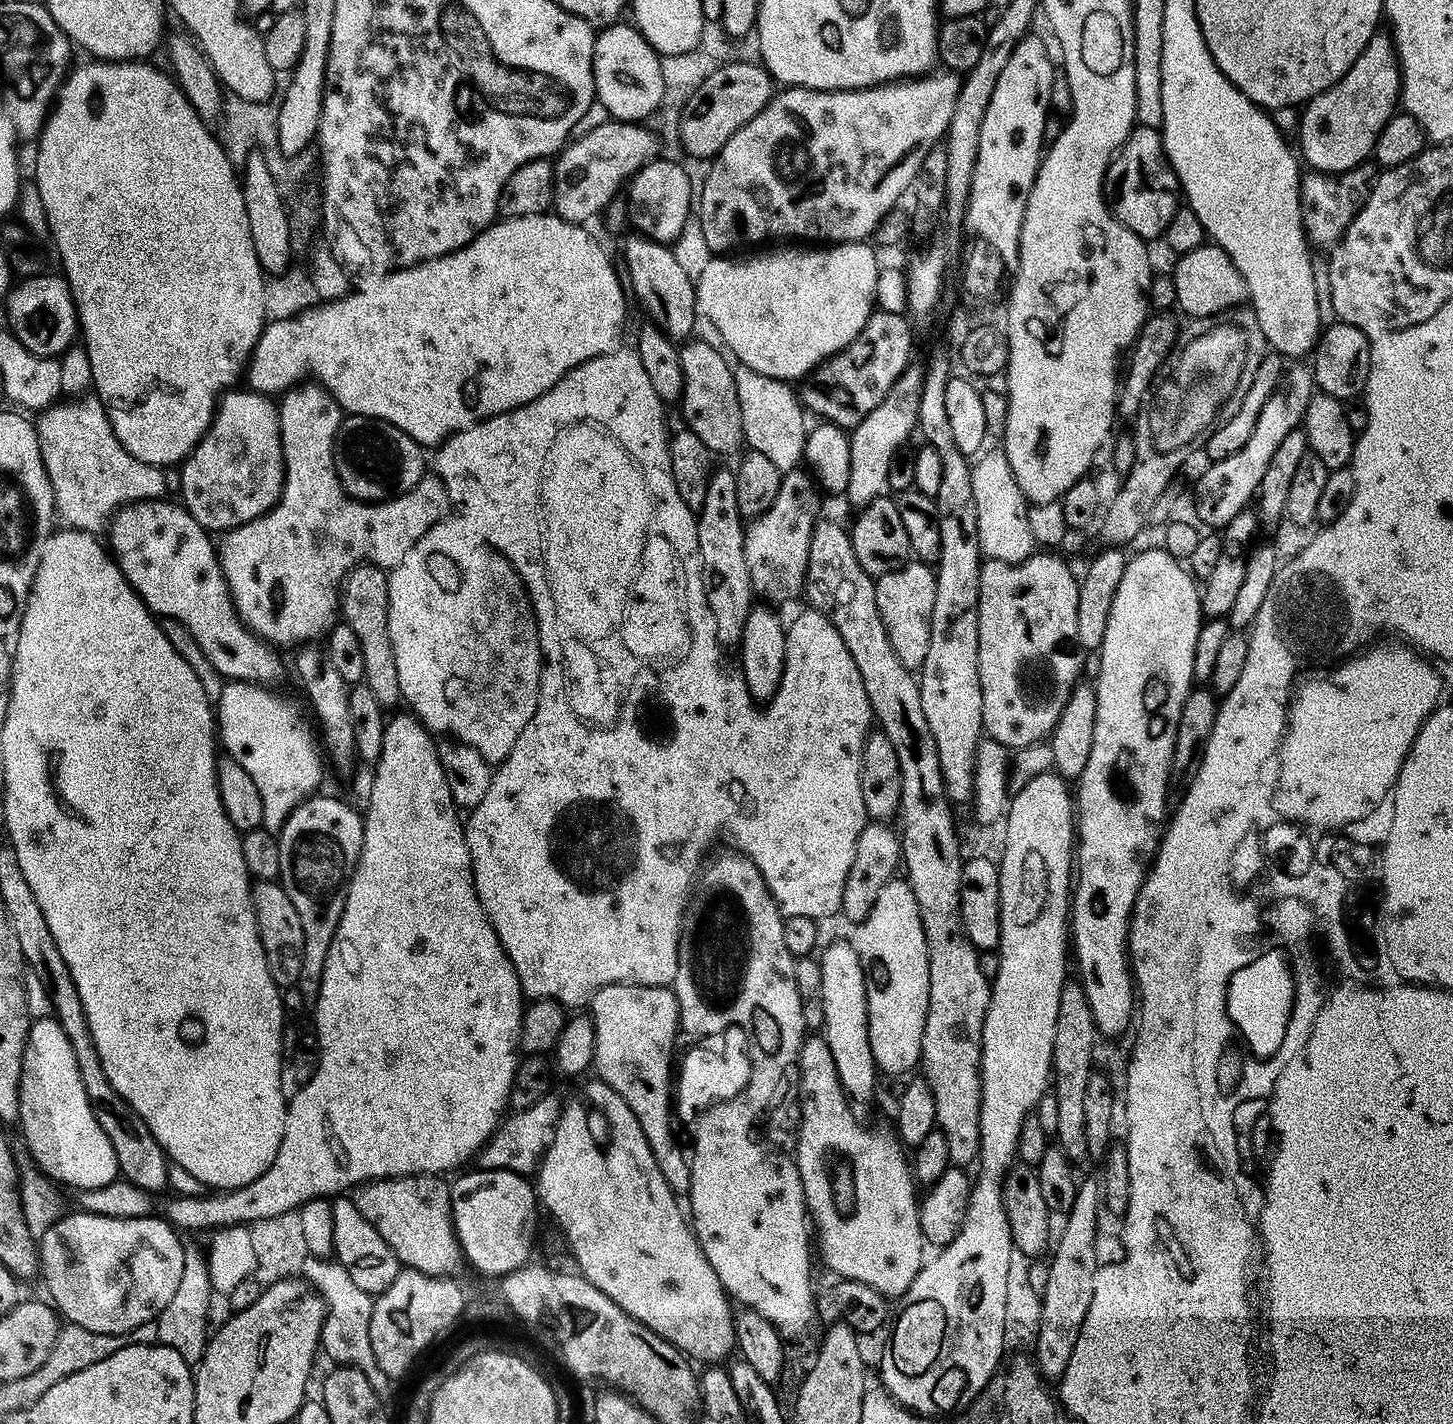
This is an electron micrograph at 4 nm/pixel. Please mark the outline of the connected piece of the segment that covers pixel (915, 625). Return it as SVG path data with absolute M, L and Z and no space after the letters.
M909 562L890 574L875 577L874 583L876 586L878 614L882 614L882 626L885 627L886 636L894 648L894 654L898 656L902 667L919 670L923 664L928 662L928 651L930 650L931 615L935 600L935 571L927 563Z

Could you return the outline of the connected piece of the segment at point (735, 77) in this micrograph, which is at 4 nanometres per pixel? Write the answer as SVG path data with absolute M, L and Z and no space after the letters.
M739 58L733 59L714 70L696 89L687 94L680 114L678 144L694 159L707 161L714 158L734 133L742 130L750 118L757 116L771 102L774 81L768 75L767 68L756 64L747 64Z

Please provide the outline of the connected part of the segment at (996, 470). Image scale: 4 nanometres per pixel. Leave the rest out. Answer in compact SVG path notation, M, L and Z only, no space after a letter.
M989 447L976 459L968 479L972 482L974 502L976 502L976 526L981 555L987 559L1020 564L1028 560L1036 550L1033 534L1030 531L1028 501L1010 470L1009 459L1003 447Z

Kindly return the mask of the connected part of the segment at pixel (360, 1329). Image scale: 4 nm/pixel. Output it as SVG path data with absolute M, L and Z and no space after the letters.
M328 1262L328 1272L322 1276L322 1284L318 1284L318 1280L310 1280L309 1284L324 1301L325 1315L321 1332L323 1353L325 1351L336 1364L375 1365L376 1359L369 1340L370 1314L374 1303L371 1293L359 1290L349 1272L339 1262Z

